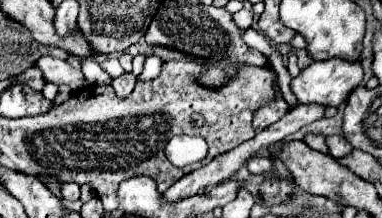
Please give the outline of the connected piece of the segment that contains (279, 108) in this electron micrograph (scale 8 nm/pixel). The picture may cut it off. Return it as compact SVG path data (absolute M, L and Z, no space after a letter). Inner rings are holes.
M277 96L277 100L273 104L267 104L267 106L261 106L259 110L255 110L255 114L253 114L253 130L255 132L265 130L267 126L271 126L279 118L283 118L287 114L287 110L289 108L287 108L283 96Z

